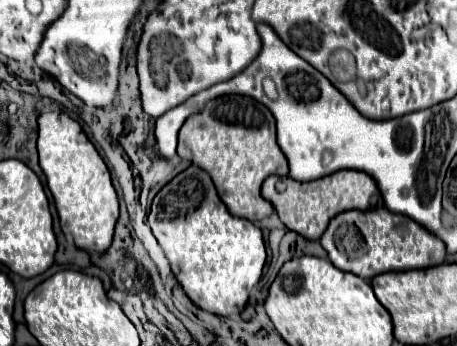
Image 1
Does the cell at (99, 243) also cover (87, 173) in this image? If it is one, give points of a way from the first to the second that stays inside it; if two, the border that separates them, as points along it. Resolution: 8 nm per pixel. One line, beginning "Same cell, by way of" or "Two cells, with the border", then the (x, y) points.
Same cell, by way of (100, 242), (88, 218), (77, 193)

